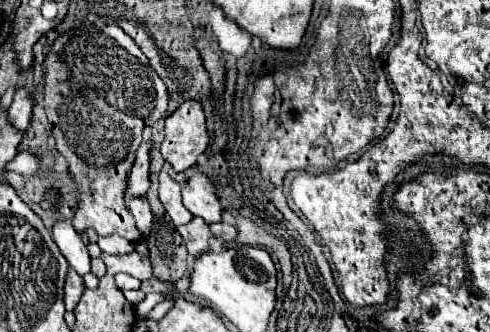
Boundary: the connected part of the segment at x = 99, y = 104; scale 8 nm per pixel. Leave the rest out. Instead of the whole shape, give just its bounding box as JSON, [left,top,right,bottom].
[43,25,167,241]

